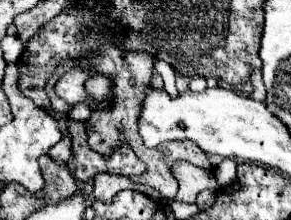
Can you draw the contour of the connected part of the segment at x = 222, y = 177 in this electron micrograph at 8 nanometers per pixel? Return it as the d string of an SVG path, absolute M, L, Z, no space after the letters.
M222 159L220 165L216 165L214 177L220 187L228 187L236 179L236 161L234 159Z

